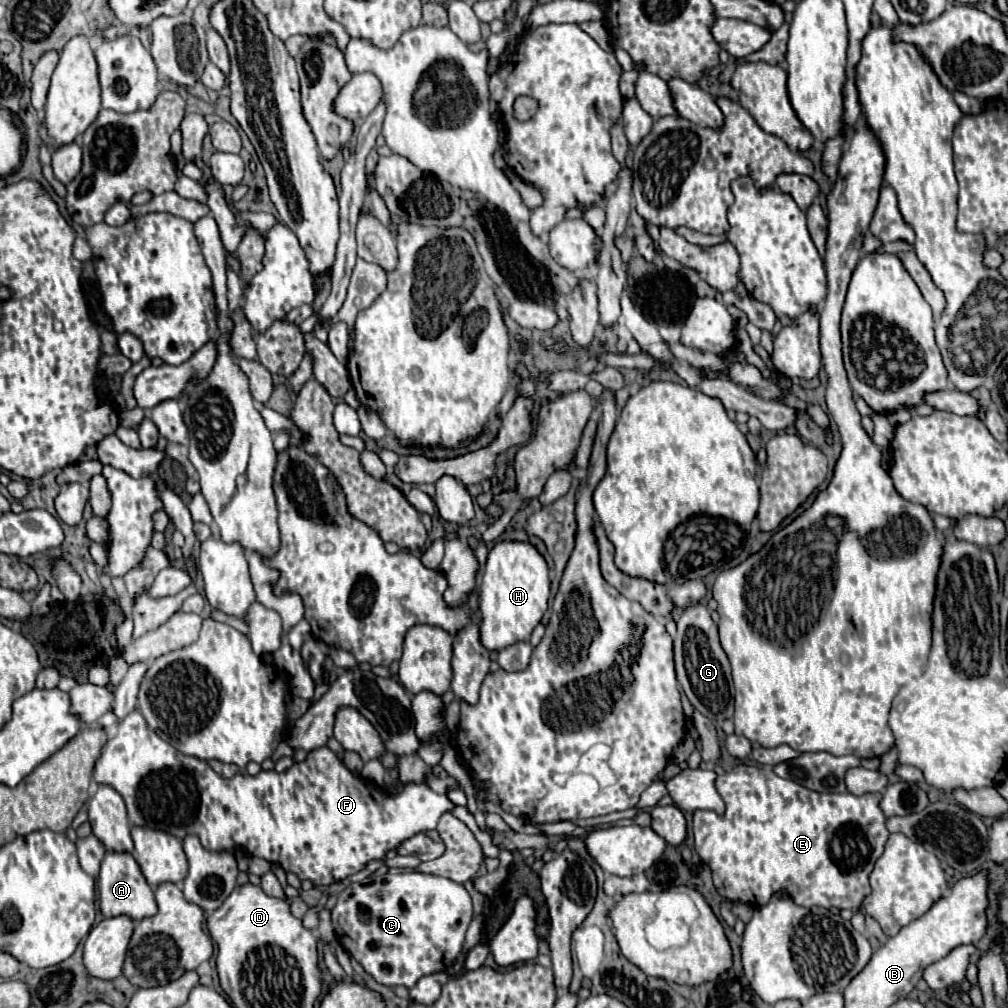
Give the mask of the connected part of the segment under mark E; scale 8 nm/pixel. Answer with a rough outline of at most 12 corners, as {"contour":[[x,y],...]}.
{"contour":[[769,765],[695,811],[721,897],[861,907],[889,831],[879,793]]}

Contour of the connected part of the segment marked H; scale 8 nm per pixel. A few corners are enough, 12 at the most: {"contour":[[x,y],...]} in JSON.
{"contour":[[499,541],[481,579],[481,643],[527,641],[549,601],[543,555]]}

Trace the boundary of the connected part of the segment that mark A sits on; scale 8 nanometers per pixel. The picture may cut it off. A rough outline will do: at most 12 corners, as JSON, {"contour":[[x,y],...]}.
{"contour":[[105,853],[105,917],[155,915],[153,889],[131,853]]}

